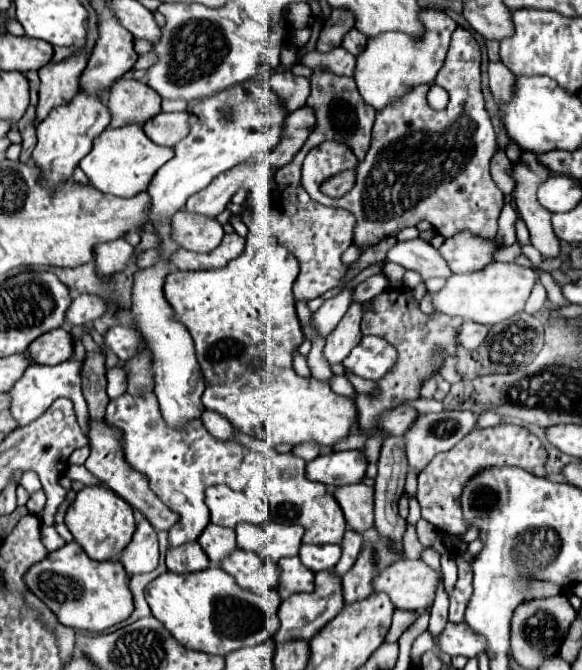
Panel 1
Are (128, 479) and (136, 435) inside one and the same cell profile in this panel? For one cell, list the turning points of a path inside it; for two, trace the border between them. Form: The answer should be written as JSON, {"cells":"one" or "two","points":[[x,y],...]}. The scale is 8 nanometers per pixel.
{"cells":"two","points":[[118,429],[123,432],[123,451],[127,463],[132,468],[135,468],[135,471],[146,475],[148,483]]}

